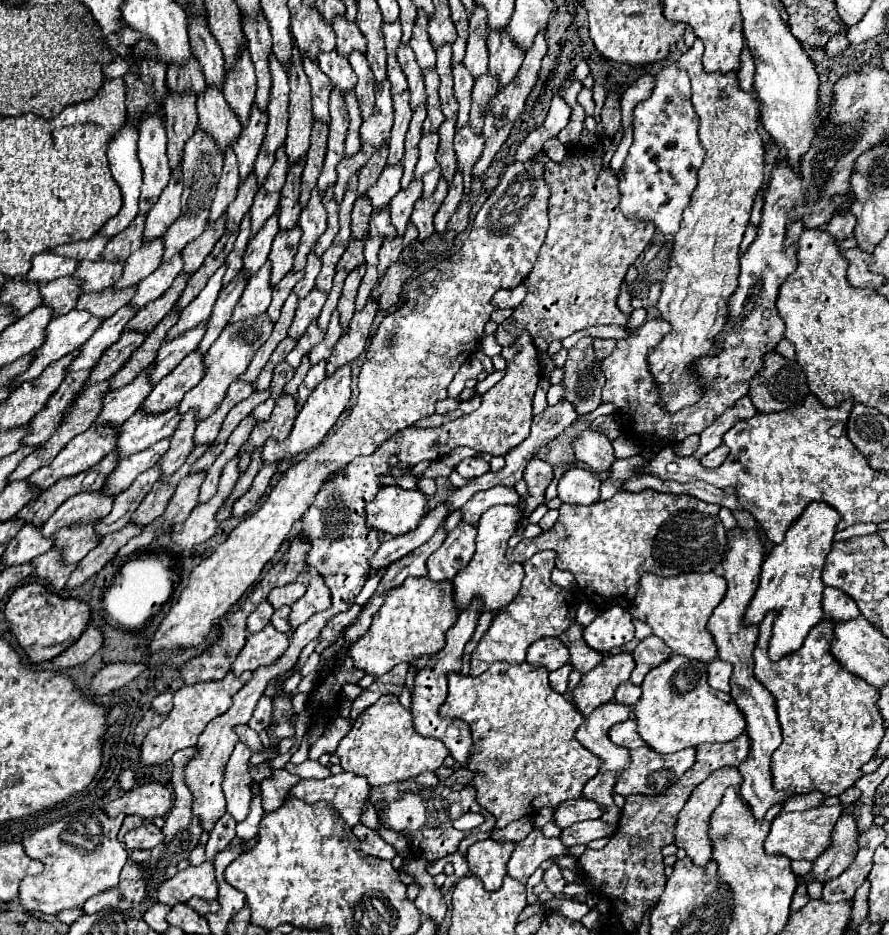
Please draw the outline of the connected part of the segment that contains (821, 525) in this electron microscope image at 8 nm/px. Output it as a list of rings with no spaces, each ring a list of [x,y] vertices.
[[[809,503],[807,511],[803,511],[803,515],[795,519],[795,523],[791,523],[791,527],[787,529],[783,543],[773,545],[771,553],[763,561],[759,589],[745,613],[745,623],[761,623],[769,609],[775,609],[779,613],[773,623],[773,635],[769,641],[771,659],[781,659],[783,655],[797,651],[809,631],[823,617],[821,599],[825,585],[821,581],[821,571],[833,547],[837,523],[839,511],[827,507],[827,503]]]

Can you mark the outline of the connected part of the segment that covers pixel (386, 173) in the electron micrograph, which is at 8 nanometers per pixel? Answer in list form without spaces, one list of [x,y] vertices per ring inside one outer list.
[[[387,165],[377,181],[375,187],[371,187],[367,191],[367,197],[371,199],[375,209],[383,209],[391,203],[391,199],[399,193],[399,183],[401,183],[401,175],[403,175],[403,165]]]

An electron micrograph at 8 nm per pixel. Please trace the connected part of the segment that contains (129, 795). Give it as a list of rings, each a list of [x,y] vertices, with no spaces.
[[[147,783],[127,791],[119,799],[105,805],[105,811],[115,817],[119,813],[153,819],[171,809],[171,793],[163,783]]]

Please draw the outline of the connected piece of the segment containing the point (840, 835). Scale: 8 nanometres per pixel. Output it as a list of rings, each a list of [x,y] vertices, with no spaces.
[[[849,811],[839,817],[833,829],[833,845],[823,855],[819,855],[819,859],[813,861],[813,869],[811,873],[805,875],[805,879],[815,877],[821,883],[825,883],[825,881],[839,877],[851,865],[851,859],[857,847],[857,839],[859,839],[857,819],[853,811]]]

